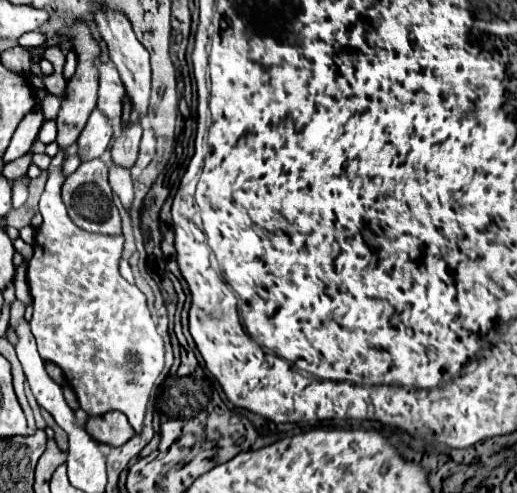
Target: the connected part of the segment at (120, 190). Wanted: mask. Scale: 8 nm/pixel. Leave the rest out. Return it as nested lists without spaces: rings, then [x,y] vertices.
[[[112,165],[112,167],[110,167],[110,187],[112,187],[112,191],[120,197],[124,209],[130,211],[130,205],[132,205],[132,201],[134,201],[134,187],[132,187],[130,171],[126,171],[126,169],[116,169],[116,167]]]

